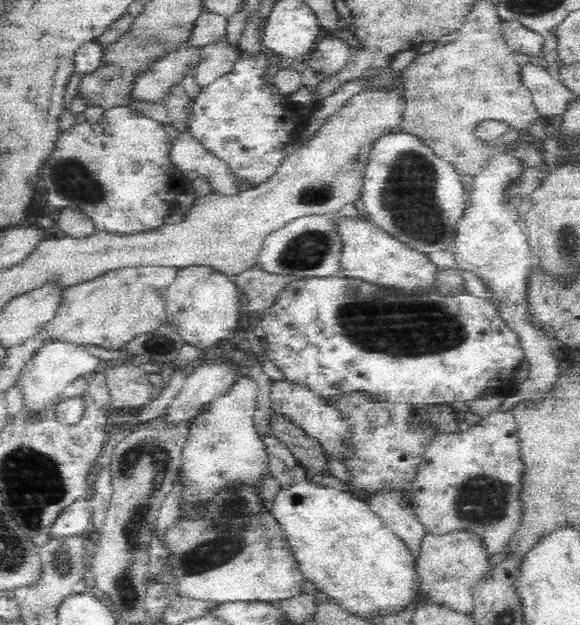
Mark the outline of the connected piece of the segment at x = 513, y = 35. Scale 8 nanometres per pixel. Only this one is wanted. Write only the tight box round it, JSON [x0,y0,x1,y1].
[500,20,543,56]

